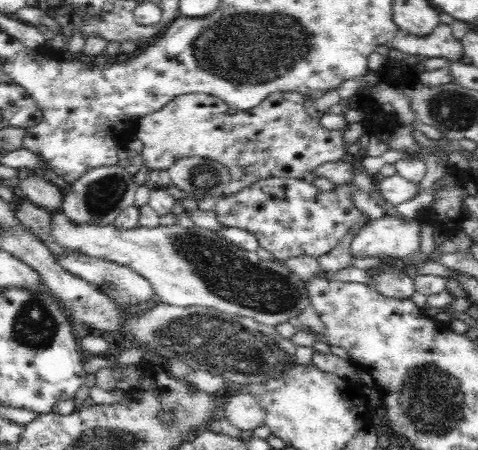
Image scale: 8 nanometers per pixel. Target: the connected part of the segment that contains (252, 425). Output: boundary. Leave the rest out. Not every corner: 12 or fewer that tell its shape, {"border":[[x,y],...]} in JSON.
{"border":[[248,393],[226,397],[218,416],[237,430],[265,425],[262,405]]}

